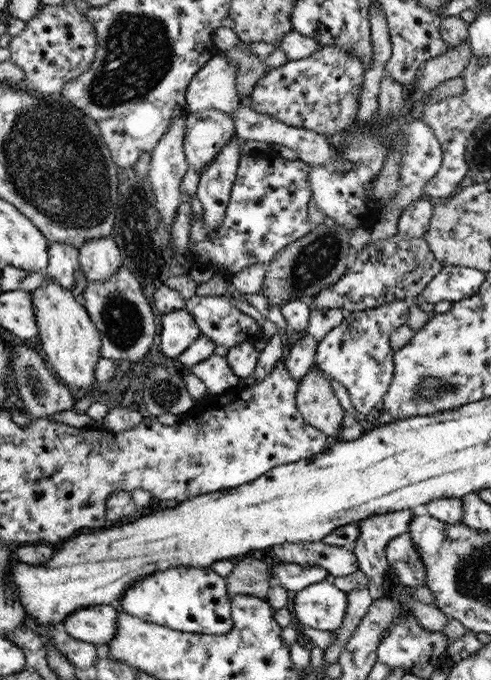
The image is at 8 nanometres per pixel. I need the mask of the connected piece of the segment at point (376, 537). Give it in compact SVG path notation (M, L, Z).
M410 509L389 511L366 517L355 524L358 527L359 533L355 539L355 546L351 552L356 556L361 574L365 575L365 578L369 580L367 591L369 591L369 596L373 600L383 597L382 582L385 570L388 569L385 558L385 547L392 538L399 536L399 534L403 534L403 532L407 532L407 528L409 528L413 516L414 514L411 513Z

